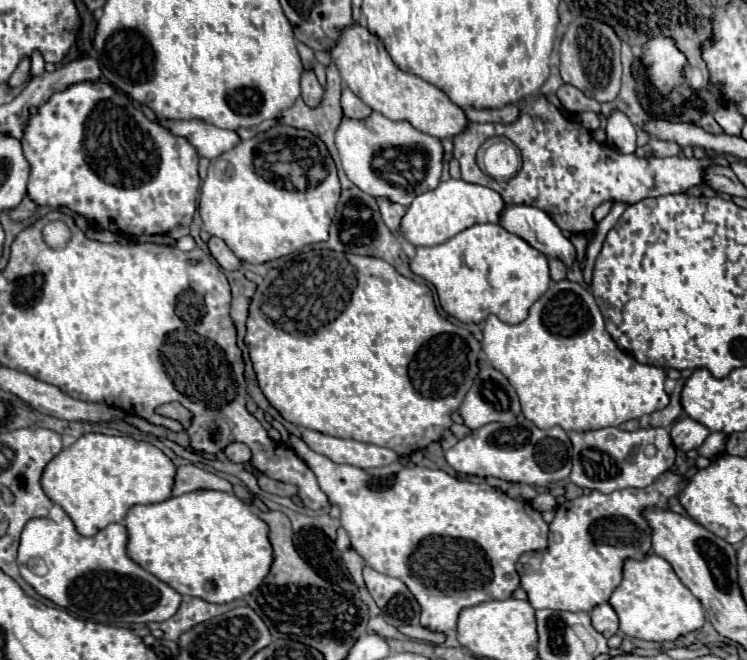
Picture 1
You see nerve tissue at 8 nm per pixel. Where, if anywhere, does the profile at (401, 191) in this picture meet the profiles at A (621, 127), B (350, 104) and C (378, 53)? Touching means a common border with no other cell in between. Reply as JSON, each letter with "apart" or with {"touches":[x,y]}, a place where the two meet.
{"A":"apart","B":{"touches":[359,120]},"C":{"touches":[409,123]}}

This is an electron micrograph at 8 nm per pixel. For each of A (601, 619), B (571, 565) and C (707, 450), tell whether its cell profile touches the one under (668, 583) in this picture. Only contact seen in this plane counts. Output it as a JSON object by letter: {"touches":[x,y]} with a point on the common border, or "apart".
{"A":{"touches":[616,614]},"B":{"touches":[622,572]},"C":"apart"}

